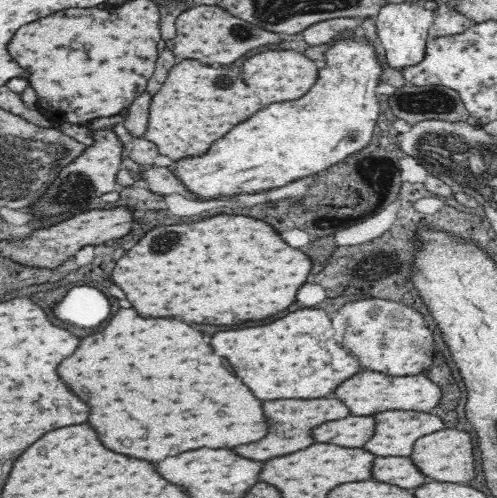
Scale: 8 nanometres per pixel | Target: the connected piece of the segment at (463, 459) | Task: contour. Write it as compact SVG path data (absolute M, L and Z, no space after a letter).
M440 430L436 434L428 434L428 436L420 438L420 442L416 442L412 460L422 470L422 474L426 474L438 482L468 482L476 476L472 438L468 432Z

